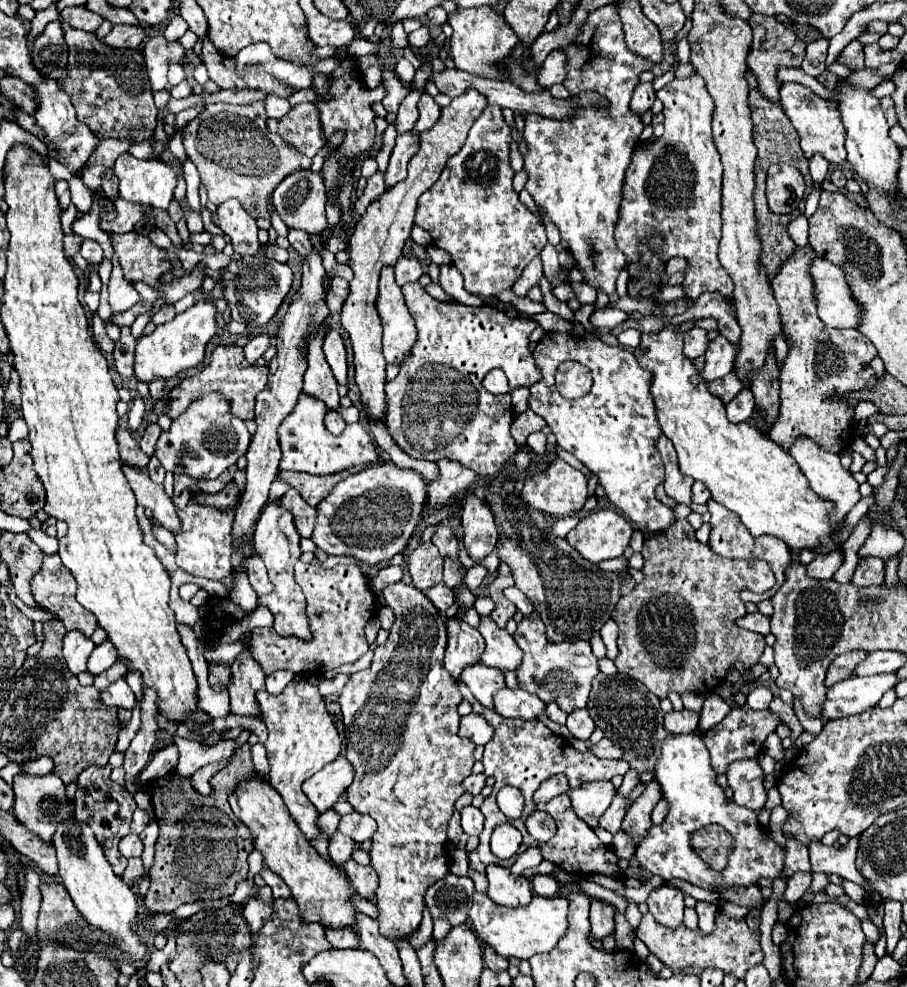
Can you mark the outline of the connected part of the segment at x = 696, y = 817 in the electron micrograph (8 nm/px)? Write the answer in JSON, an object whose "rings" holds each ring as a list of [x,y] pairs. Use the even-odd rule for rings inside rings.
{"rings":[[[697,733],[673,735],[663,741],[661,757],[655,763],[655,777],[661,785],[663,797],[671,803],[671,809],[663,825],[651,827],[647,839],[635,851],[635,859],[643,869],[651,871],[653,875],[661,875],[667,881],[689,881],[707,891],[713,891],[713,887],[727,889],[731,885],[753,885],[761,877],[775,879],[779,875],[779,871],[783,869],[785,851],[779,849],[771,837],[763,835],[761,825],[757,823],[757,811],[749,811],[745,807],[735,805],[733,801],[725,801],[723,789],[715,781],[715,771],[711,769],[707,747],[703,745]],[[711,823],[725,827],[733,835],[729,863],[721,873],[715,873],[705,863],[701,863],[689,845],[691,833]]]}

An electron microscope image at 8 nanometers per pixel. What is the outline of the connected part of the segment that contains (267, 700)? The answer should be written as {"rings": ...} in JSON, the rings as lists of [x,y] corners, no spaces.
{"rings":[[[291,681],[287,689],[281,695],[271,695],[267,691],[257,693],[257,701],[261,707],[261,719],[269,729],[269,739],[265,743],[267,759],[271,765],[271,785],[279,791],[283,797],[291,817],[299,825],[299,829],[305,833],[305,837],[313,839],[315,835],[321,835],[317,829],[317,809],[311,805],[307,795],[301,791],[303,781],[313,777],[319,769],[323,769],[327,763],[335,761],[335,757],[341,751],[341,739],[333,725],[331,715],[325,709],[323,697],[319,695],[317,685],[311,685],[307,681]]]}

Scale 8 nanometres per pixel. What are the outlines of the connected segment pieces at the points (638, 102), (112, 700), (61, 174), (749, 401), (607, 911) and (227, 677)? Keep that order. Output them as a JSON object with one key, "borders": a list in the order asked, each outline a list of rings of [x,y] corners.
{"borders":[[[[639,83],[633,91],[633,99],[631,99],[631,111],[637,115],[643,115],[655,101],[655,93],[653,93],[653,85],[651,83]]],[[[119,679],[111,683],[107,689],[101,691],[101,701],[107,707],[117,707],[117,709],[133,709],[135,707],[135,695],[125,683],[125,679]]],[[[47,159],[49,161],[49,169],[51,169],[51,175],[59,181],[59,179],[65,179],[65,181],[69,181],[73,175],[71,175],[71,171],[65,167],[65,165],[59,165],[59,161],[53,161],[53,159]]],[[[743,389],[729,405],[727,405],[727,419],[731,423],[741,423],[741,421],[749,421],[755,409],[755,399],[753,393],[749,389]]],[[[593,899],[589,919],[591,919],[591,935],[595,939],[603,939],[605,935],[613,933],[613,929],[615,929],[613,915],[615,915],[613,905],[609,905],[609,903],[601,901],[601,899]]],[[[207,661],[207,665],[209,665],[209,685],[219,683],[219,685],[227,687],[231,683],[231,667],[229,665],[213,665],[209,661]]]]}

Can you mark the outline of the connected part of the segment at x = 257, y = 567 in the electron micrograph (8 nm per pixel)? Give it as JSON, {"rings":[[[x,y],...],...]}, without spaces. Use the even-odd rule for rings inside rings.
{"rings":[[[249,557],[243,567],[247,569],[247,577],[249,577],[249,583],[251,587],[257,591],[257,595],[267,595],[273,591],[273,585],[267,577],[267,569],[263,565],[263,561],[259,557]]]}

